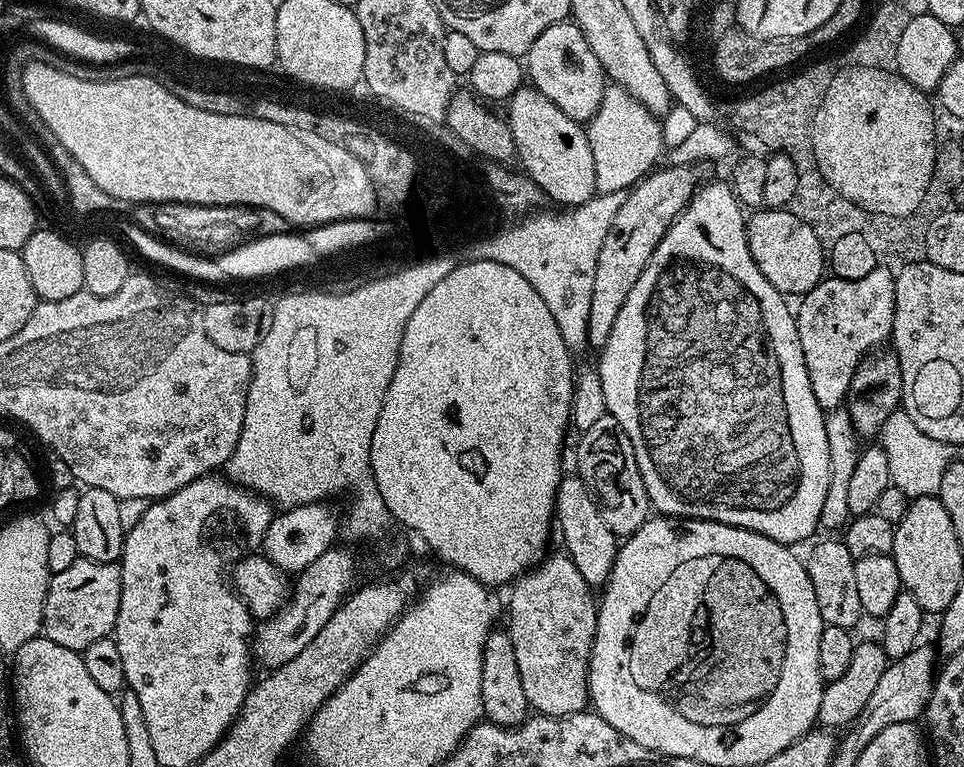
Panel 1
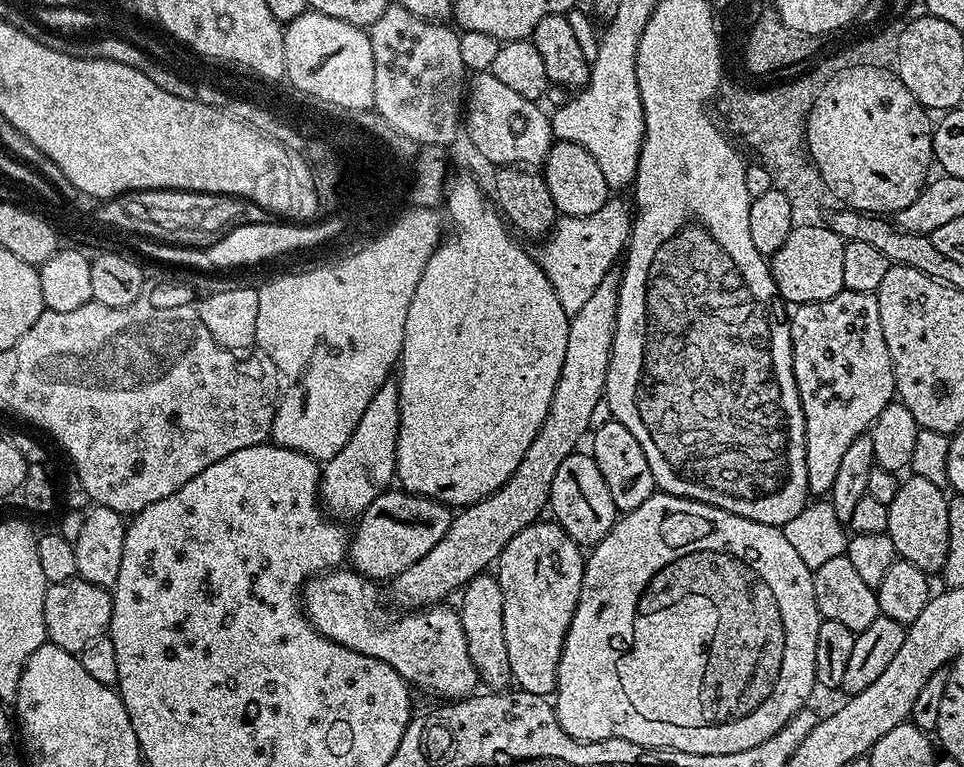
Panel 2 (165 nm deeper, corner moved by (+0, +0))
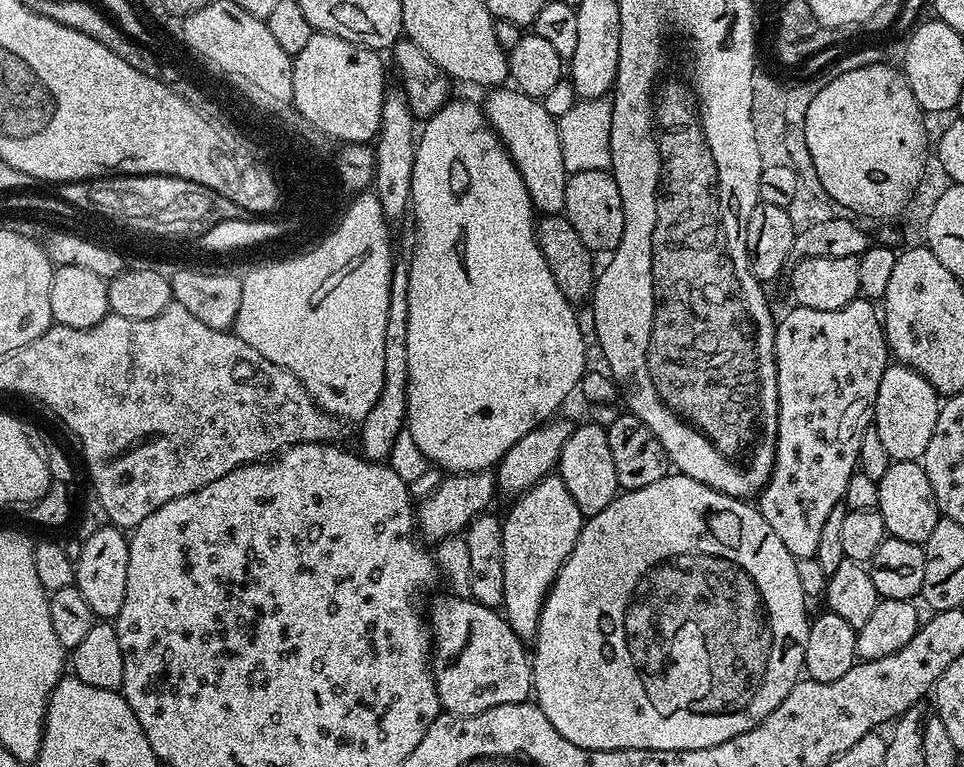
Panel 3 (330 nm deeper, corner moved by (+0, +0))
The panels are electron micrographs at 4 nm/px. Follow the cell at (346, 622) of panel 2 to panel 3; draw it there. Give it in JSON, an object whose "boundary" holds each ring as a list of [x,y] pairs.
{"boundary":[[[453,594],[440,596],[430,612],[430,667],[436,680],[441,709],[450,716],[473,716],[494,706],[528,700],[532,691],[532,661],[525,641],[508,625],[497,609],[487,608],[471,598]]]}

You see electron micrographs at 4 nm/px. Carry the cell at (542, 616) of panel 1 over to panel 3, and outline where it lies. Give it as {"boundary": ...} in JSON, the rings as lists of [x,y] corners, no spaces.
{"boundary":[[[558,474],[542,478],[537,484],[530,486],[530,490],[515,497],[511,504],[508,517],[505,515],[502,520],[502,579],[506,582],[502,615],[514,630],[514,634],[528,642],[536,635],[544,599],[548,597],[548,590],[556,580],[556,575],[560,573],[566,558],[574,550],[578,534],[584,529],[586,517],[578,510],[578,502],[574,502],[570,490],[566,490],[566,482]]]}

